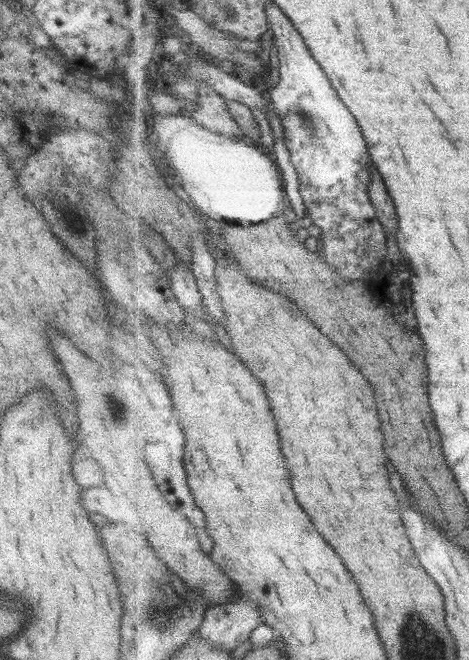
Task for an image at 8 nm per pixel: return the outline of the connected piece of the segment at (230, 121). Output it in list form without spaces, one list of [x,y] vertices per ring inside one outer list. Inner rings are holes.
[[[202,82],[199,84],[199,105],[191,112],[194,119],[213,132],[227,137],[246,140],[242,126],[233,118],[224,99],[212,86]]]

